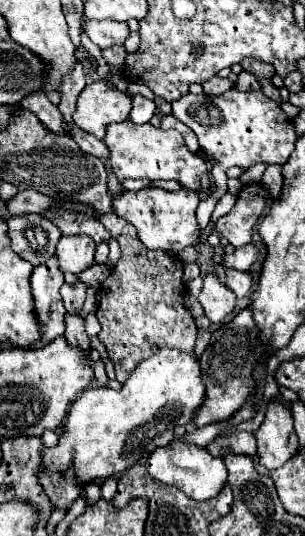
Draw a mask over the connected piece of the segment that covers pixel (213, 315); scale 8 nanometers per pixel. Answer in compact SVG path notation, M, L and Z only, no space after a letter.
M206 273L202 293L198 295L198 301L202 303L206 317L216 323L224 321L236 307L236 295L218 279L216 273Z

